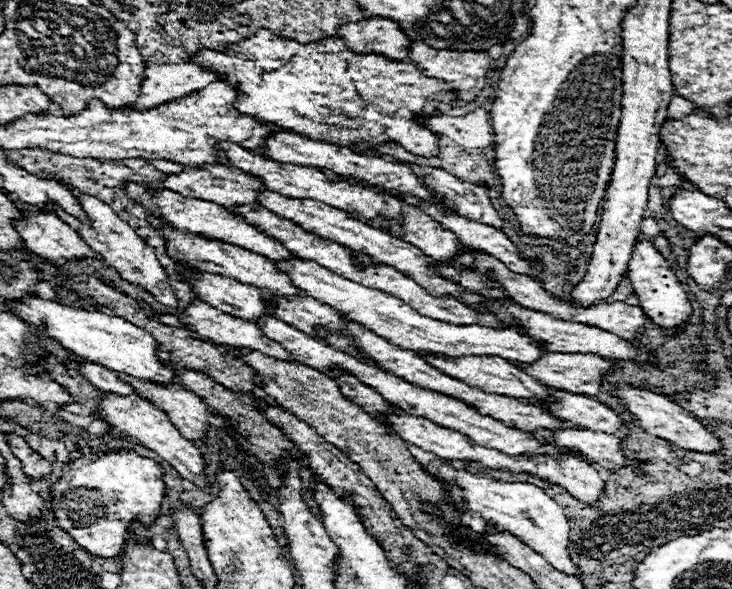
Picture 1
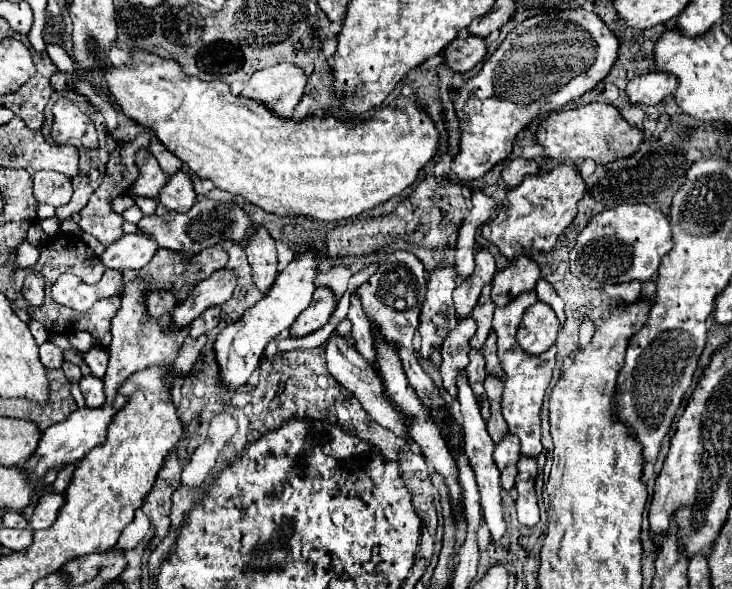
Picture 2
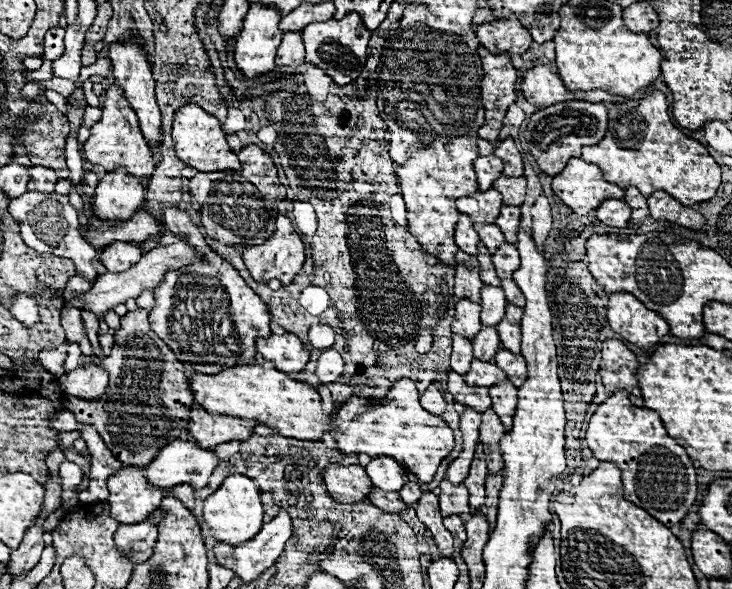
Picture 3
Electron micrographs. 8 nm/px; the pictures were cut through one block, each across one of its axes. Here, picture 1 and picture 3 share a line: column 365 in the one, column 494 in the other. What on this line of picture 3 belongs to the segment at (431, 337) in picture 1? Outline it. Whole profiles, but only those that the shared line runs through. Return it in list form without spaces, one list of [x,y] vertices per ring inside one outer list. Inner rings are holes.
[[[484,286],[482,288],[482,324],[486,326],[496,326],[502,316],[504,316],[504,308],[506,308],[506,296],[504,290],[500,286]]]

